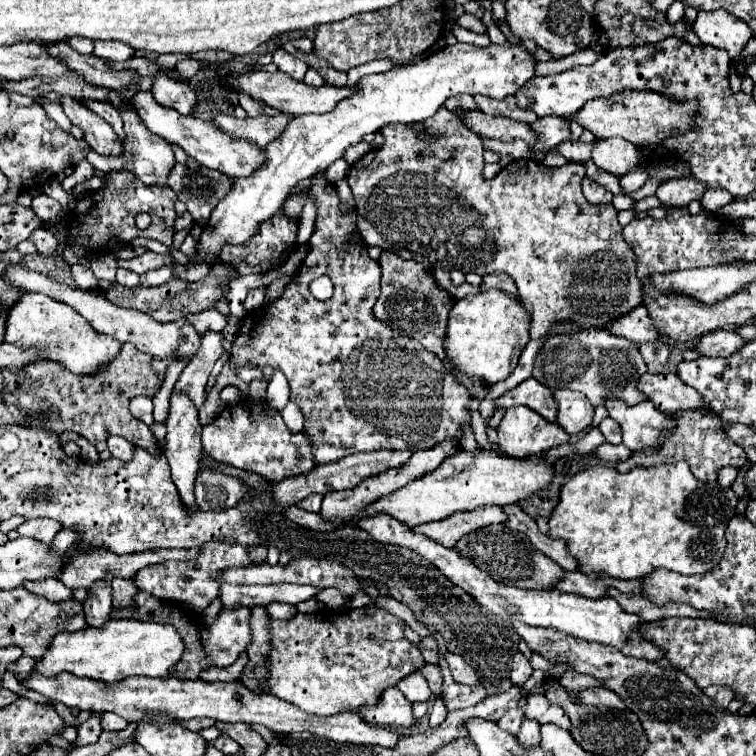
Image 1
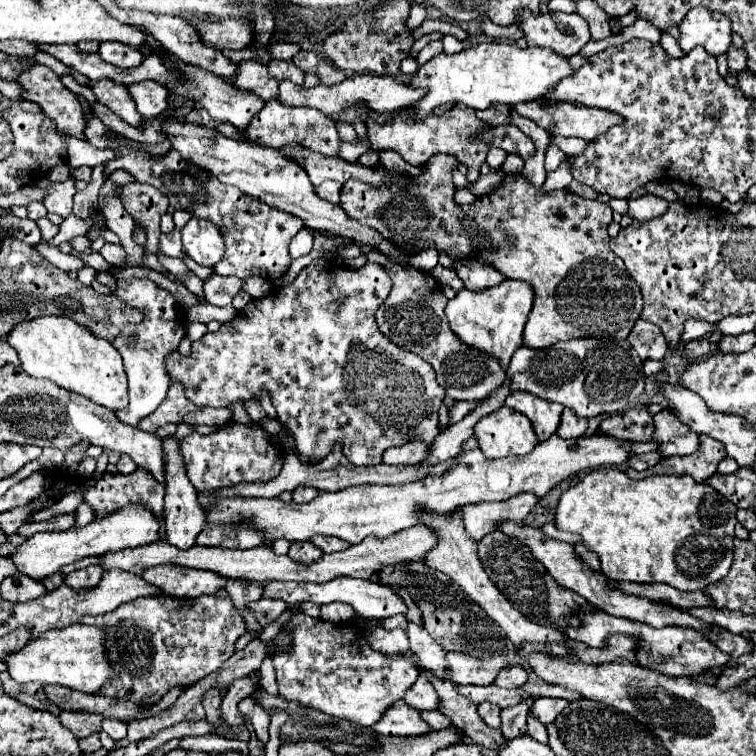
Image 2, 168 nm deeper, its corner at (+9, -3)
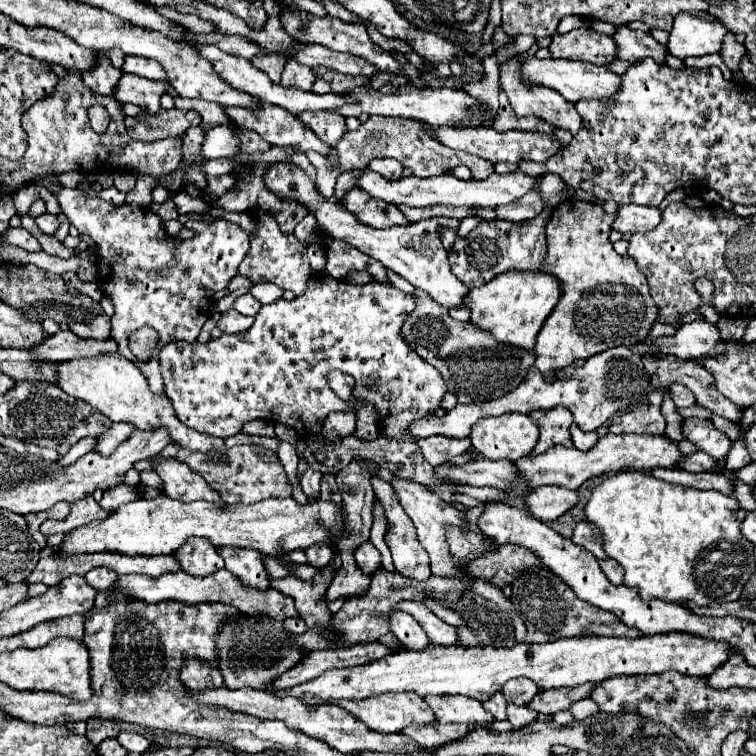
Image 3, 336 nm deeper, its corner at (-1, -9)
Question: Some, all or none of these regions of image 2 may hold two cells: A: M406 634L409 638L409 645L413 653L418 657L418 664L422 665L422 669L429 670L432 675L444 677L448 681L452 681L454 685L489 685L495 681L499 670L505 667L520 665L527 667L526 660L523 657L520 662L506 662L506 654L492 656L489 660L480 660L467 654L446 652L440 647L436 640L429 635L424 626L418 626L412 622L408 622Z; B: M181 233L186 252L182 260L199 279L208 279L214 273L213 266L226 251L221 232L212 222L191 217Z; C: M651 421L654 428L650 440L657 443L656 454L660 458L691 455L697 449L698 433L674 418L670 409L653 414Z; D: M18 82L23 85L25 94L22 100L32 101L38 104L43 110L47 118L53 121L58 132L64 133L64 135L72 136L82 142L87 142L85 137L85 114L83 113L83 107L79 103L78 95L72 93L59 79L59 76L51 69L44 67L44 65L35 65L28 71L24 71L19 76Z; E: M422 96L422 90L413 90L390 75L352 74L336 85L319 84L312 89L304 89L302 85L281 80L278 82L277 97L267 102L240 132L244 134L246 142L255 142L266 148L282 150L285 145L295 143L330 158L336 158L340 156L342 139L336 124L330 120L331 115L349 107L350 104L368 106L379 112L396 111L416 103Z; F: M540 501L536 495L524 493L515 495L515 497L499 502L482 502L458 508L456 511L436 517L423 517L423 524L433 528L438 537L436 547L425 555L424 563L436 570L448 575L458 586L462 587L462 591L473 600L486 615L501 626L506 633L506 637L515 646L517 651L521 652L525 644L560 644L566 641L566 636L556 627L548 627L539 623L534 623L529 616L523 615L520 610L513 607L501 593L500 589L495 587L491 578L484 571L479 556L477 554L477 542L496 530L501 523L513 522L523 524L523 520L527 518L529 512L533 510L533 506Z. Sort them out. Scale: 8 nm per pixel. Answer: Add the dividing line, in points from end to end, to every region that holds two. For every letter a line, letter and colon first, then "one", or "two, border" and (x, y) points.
A: two, border (447, 652), (445, 661), (449, 673), (443, 676)
B: two, border (186, 255), (199, 264), (212, 268)
C: one
D: one
E: two, border (276, 98), (282, 104), (289, 106), (311, 106), (329, 116)
F: two, border (458, 510), (463, 527), (476, 542)

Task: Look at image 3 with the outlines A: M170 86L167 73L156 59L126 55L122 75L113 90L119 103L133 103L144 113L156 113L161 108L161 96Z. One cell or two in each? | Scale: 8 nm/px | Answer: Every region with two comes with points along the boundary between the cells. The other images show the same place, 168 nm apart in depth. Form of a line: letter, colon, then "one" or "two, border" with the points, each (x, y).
A: two, border (122, 72), (131, 72), (147, 79), (167, 82)

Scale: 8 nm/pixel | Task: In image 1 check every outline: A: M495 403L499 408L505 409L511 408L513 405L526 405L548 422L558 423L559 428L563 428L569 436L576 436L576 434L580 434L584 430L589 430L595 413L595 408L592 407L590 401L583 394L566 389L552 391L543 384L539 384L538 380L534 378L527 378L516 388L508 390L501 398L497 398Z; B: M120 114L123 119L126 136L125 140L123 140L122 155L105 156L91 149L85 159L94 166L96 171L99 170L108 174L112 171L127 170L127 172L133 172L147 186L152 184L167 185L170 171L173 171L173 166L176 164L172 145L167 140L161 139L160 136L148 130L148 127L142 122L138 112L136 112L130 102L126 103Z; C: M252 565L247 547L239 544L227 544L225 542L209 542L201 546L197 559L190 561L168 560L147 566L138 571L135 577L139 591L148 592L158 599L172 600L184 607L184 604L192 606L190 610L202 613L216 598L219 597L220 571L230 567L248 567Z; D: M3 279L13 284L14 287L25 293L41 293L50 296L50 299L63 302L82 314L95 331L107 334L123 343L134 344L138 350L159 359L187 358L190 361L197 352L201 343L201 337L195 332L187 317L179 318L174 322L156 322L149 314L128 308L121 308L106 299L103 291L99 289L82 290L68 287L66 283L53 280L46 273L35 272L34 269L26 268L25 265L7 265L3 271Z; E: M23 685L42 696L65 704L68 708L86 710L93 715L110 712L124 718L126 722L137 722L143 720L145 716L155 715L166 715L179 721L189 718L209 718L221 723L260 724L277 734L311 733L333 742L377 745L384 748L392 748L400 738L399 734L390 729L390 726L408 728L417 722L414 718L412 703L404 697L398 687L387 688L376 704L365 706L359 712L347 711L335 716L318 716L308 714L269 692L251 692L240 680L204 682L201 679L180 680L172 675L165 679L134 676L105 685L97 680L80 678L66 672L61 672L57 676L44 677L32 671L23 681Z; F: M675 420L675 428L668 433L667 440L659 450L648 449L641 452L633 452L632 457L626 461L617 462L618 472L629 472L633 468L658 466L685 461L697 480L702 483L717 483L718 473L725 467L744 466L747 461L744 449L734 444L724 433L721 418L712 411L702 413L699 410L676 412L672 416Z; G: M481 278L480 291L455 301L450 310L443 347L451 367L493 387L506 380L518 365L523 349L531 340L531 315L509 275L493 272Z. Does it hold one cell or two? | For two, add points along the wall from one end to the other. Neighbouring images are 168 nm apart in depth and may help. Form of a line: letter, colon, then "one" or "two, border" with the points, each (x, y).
A: two, border (553, 391), (552, 395), (557, 403), (557, 422)
B: one
C: one
D: one
E: two, border (359, 712), (359, 715), (367, 723), (387, 726), (389, 728)
F: one
G: two, border (480, 291), (494, 288), (516, 295)

